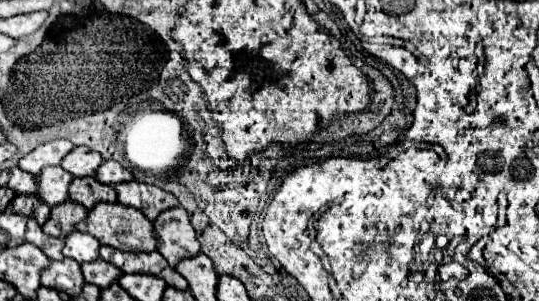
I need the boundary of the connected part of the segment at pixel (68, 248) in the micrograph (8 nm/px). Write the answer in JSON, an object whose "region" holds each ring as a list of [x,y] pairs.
{"region":[[[73,230],[67,238],[65,238],[65,248],[63,248],[63,254],[67,258],[73,258],[77,260],[79,264],[83,262],[93,262],[93,260],[99,260],[99,248],[101,248],[101,242],[89,234],[83,234],[79,230]]]}

